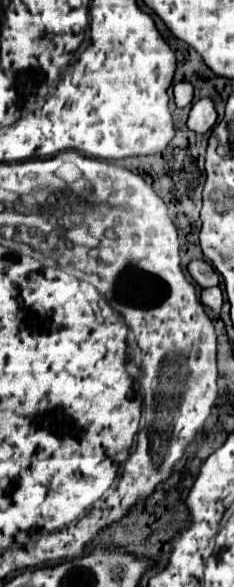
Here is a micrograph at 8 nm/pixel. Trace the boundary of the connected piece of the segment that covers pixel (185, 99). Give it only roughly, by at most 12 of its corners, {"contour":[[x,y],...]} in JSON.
{"contour":[[179,82],[173,88],[177,108],[193,102],[193,86]]}

